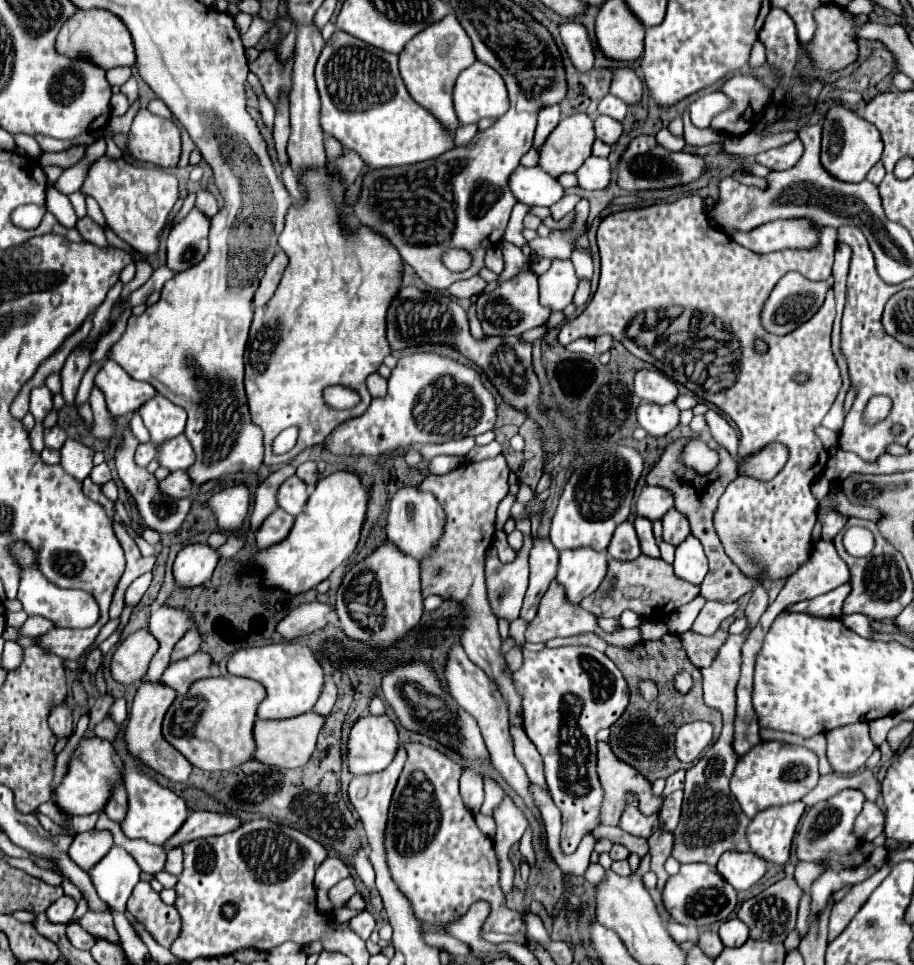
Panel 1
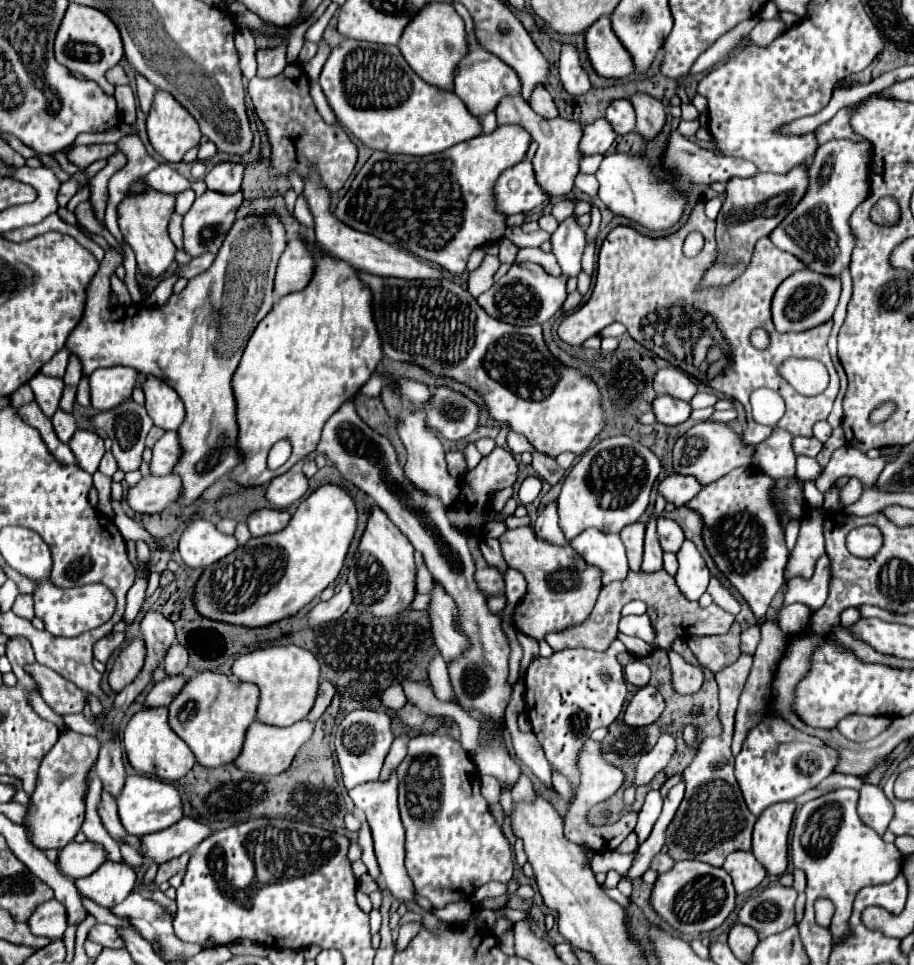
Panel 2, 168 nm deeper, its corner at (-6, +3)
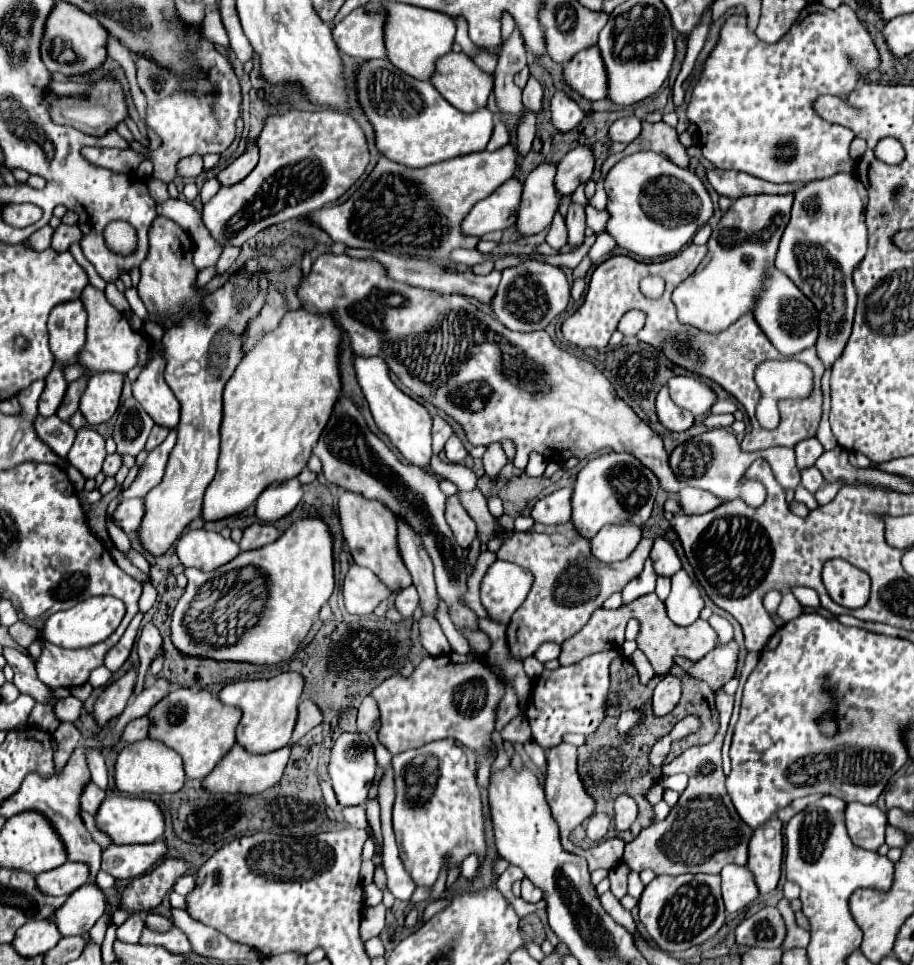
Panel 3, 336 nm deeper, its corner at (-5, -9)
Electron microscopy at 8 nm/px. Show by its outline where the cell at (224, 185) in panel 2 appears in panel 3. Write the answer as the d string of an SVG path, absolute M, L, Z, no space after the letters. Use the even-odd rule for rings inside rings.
M257 146L251 148L251 150L245 150L243 156L239 156L235 162L231 162L225 170L221 170L217 174L219 184L221 186L233 186L233 184L245 180L253 172L253 168L257 166L257 158L259 158Z

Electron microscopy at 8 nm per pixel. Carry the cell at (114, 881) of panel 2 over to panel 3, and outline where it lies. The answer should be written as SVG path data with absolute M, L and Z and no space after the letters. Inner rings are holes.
M87 882L85 886L77 888L67 902L49 916L51 922L59 928L63 936L79 936L83 932L89 932L95 922L105 914L107 910L107 896L95 882Z

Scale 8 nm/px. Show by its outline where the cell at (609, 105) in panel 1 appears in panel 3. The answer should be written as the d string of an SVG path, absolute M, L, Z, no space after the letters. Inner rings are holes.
M625 116L625 118L619 118L611 124L609 140L629 144L639 136L639 132L641 132L641 120L635 116Z

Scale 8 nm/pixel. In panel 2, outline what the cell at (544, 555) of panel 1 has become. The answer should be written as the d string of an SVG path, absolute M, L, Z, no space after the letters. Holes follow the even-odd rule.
M556 500L554 502L548 502L542 512L538 514L536 522L534 522L534 528L536 528L536 534L544 540L548 540L550 544L556 544L556 546L566 546L566 538L560 530L560 524L558 524L558 508L556 508Z

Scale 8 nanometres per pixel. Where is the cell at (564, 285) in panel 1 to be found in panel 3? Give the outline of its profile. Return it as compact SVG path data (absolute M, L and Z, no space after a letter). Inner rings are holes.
M571 204L569 212L565 216L565 224L567 224L567 244L577 250L585 242L585 212L583 212L583 206Z

